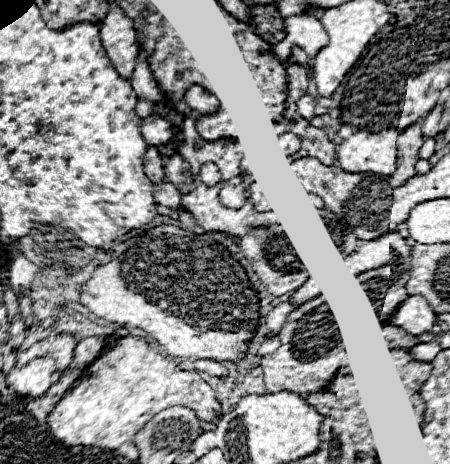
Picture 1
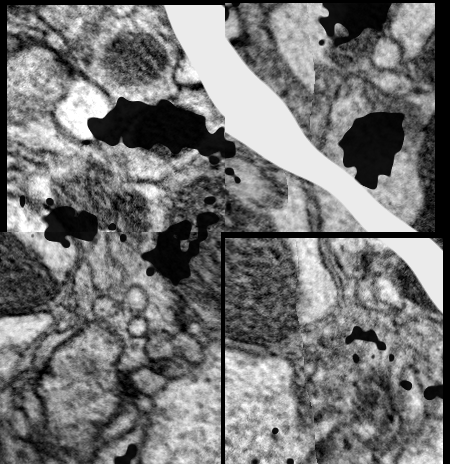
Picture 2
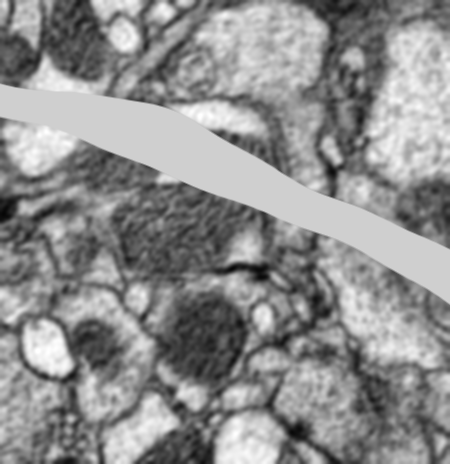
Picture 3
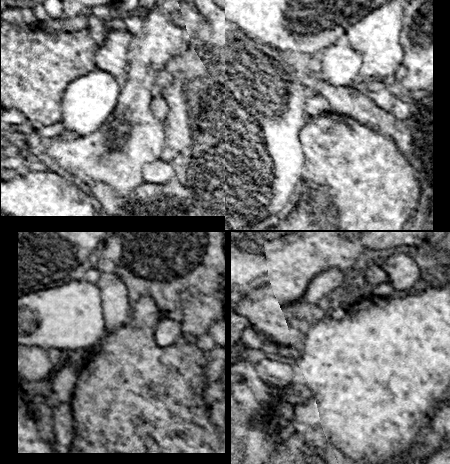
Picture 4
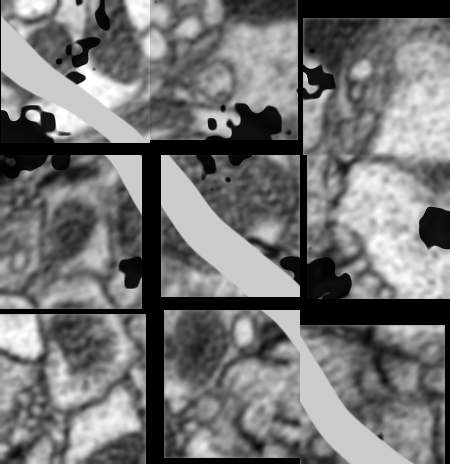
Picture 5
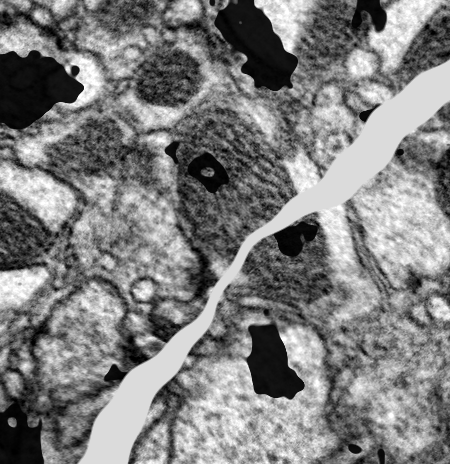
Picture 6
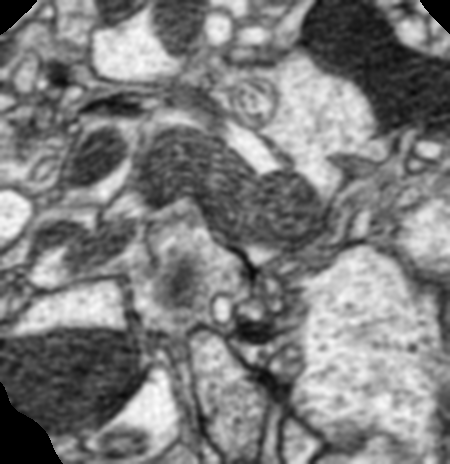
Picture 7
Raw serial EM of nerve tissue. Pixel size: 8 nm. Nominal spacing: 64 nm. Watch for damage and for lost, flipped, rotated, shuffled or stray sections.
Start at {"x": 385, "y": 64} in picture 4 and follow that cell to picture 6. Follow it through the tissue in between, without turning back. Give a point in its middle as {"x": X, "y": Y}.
{"x": 393, "y": 37}

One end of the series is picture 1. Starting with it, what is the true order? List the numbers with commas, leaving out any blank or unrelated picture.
1, 2, 6, 7, 5, 3, 4

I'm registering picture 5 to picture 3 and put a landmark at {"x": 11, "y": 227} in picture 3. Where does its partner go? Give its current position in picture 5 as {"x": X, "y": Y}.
{"x": 13, "y": 191}

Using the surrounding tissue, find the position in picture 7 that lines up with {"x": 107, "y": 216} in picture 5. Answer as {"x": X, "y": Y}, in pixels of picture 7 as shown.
{"x": 134, "y": 154}

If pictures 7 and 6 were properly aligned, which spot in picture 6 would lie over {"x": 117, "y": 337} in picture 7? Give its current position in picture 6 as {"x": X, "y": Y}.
{"x": 43, "y": 231}

